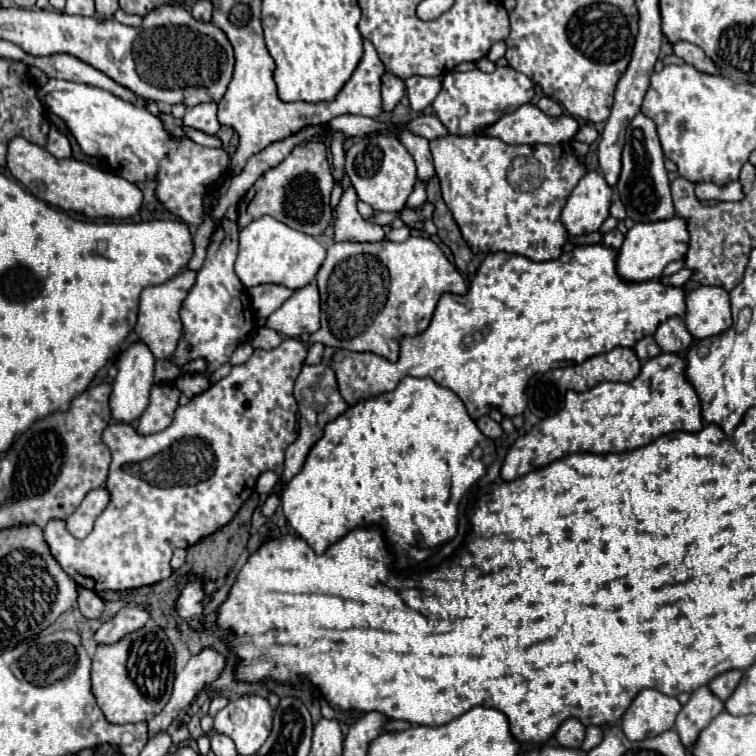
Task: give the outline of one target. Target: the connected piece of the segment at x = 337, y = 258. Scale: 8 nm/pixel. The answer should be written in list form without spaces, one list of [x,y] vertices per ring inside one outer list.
[[[409,236],[405,242],[337,242],[327,248],[327,258],[317,272],[317,284],[321,292],[321,328],[311,334],[311,342],[321,342],[335,350],[371,352],[385,360],[399,360],[399,340],[405,336],[421,334],[437,308],[443,294],[467,294],[467,284],[457,268],[445,258],[441,248],[423,236]]]

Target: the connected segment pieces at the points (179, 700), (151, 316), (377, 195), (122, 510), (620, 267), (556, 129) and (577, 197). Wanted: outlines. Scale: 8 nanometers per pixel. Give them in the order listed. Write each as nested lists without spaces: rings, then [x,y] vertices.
[[[205,648],[201,654],[191,656],[187,666],[177,674],[173,694],[169,704],[147,722],[149,726],[149,738],[169,728],[169,724],[177,718],[177,714],[191,704],[195,694],[211,680],[215,680],[225,666],[225,656],[217,654],[211,648]]]
[[[185,268],[165,284],[147,286],[141,292],[139,320],[135,324],[135,332],[139,334],[141,342],[149,346],[151,354],[157,360],[169,360],[171,354],[175,354],[175,346],[179,344],[179,338],[183,334],[183,324],[179,322],[179,306],[183,304],[183,298],[187,298],[187,294],[191,292],[191,286],[195,286],[195,274],[195,270]]]
[[[371,134],[347,150],[345,172],[357,190],[359,200],[367,202],[375,210],[399,212],[407,206],[407,198],[417,182],[417,168],[405,146],[387,134]]]
[[[285,338],[281,346],[273,350],[255,350],[245,364],[233,366],[229,376],[211,384],[205,392],[191,398],[189,404],[179,406],[171,426],[157,434],[139,436],[129,424],[109,426],[103,434],[103,442],[111,448],[113,460],[105,488],[113,492],[113,496],[95,520],[91,534],[83,540],[65,534],[65,540],[57,540],[49,524],[43,530],[45,542],[61,568],[79,586],[97,592],[133,590],[169,578],[173,574],[169,562],[175,548],[187,548],[225,526],[255,490],[259,474],[265,470],[273,470],[279,476],[283,474],[285,450],[299,436],[293,382],[305,364],[305,356],[305,346],[295,338]]]
[[[671,216],[667,220],[657,220],[657,222],[639,222],[635,224],[627,236],[623,246],[619,248],[617,256],[617,272],[623,280],[629,282],[645,282],[645,280],[655,280],[661,276],[665,266],[673,260],[681,260],[687,254],[689,246],[689,226],[687,220],[681,216]]]
[[[523,104],[511,114],[503,114],[495,124],[481,130],[483,136],[501,138],[507,144],[559,144],[569,142],[579,130],[573,116],[551,118],[535,104]]]
[[[589,170],[573,188],[571,198],[563,208],[561,222],[567,232],[571,236],[585,236],[599,230],[599,226],[609,218],[611,196],[613,188],[607,180],[599,172]]]

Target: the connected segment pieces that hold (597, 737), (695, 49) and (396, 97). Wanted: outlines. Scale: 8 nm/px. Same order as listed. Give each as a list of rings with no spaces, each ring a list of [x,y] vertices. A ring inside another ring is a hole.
[[[588,726],[586,728],[585,740],[581,746],[581,750],[588,752],[595,746],[597,746],[603,739],[602,729],[598,726]]]
[[[677,42],[677,44],[673,44],[673,52],[677,56],[681,56],[687,64],[695,66],[699,72],[705,72],[711,76],[721,76],[719,68],[713,64],[711,58],[707,58],[707,54],[699,46],[695,46],[691,42]]]
[[[385,72],[381,76],[381,98],[383,98],[383,112],[391,112],[399,100],[403,98],[405,94],[405,84],[399,76],[391,74],[391,72]]]

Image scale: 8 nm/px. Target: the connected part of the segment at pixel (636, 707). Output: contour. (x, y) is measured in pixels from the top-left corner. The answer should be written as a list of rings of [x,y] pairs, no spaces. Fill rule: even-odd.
[[[641,690],[627,712],[623,714],[623,732],[631,740],[655,738],[655,734],[663,734],[663,730],[671,730],[675,718],[681,710],[677,698],[665,696],[657,690]]]

